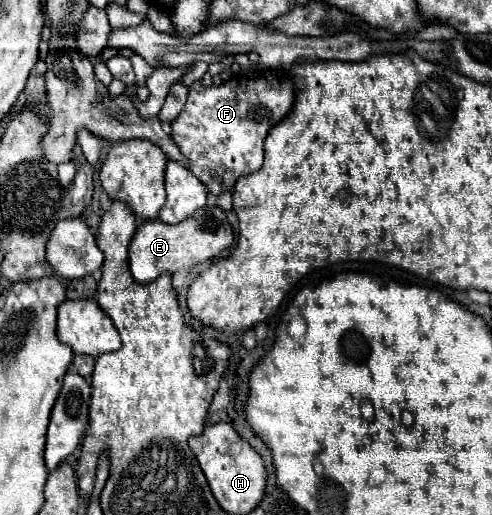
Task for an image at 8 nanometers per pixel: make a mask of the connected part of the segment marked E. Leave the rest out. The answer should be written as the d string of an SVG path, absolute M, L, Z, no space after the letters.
M204 206L176 226L164 224L162 220L150 220L136 230L130 242L128 248L130 272L138 282L148 284L164 272L174 274L178 270L188 270L202 260L218 258L220 252L232 244L232 240L234 240L232 226L226 218L226 212L218 206Z

